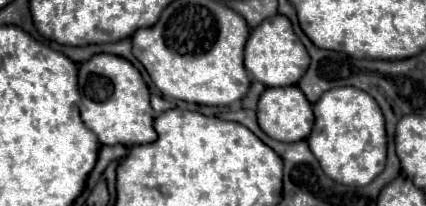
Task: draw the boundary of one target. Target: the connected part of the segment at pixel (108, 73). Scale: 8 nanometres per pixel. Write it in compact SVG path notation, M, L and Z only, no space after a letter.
M98 53L86 63L78 65L78 87L80 87L80 117L84 125L96 133L102 145L142 145L156 139L154 111L150 107L150 93L140 71L126 59Z

